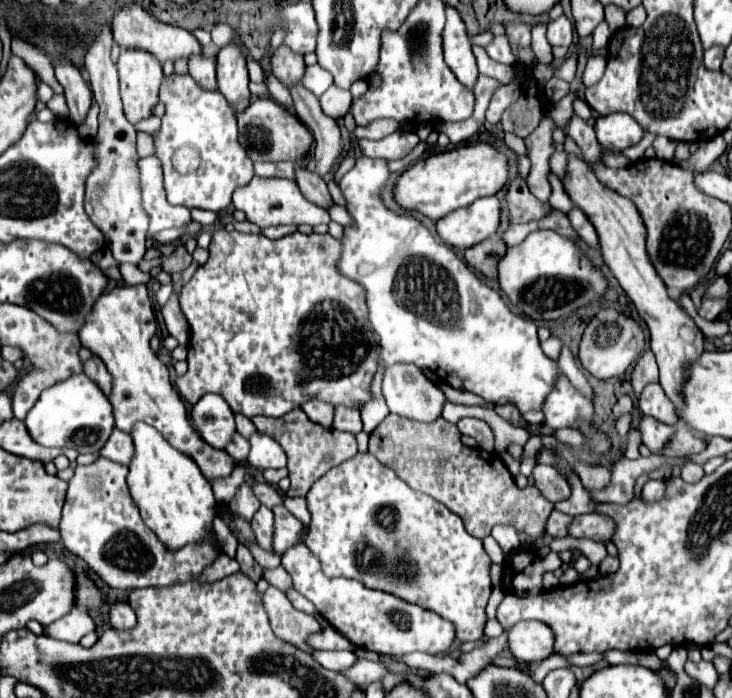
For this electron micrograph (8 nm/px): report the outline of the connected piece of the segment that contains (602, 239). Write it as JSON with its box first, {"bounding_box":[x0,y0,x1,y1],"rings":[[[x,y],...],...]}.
{"bounding_box":[561,153,703,407],"rings":[[[573,153],[567,155],[567,167],[565,167],[565,175],[561,183],[563,183],[565,193],[571,197],[571,201],[593,223],[599,235],[599,245],[601,245],[601,253],[607,267],[611,269],[611,273],[615,275],[615,279],[619,281],[627,297],[633,301],[639,317],[647,323],[649,335],[651,335],[649,345],[659,363],[659,375],[661,375],[659,381],[667,397],[673,401],[673,405],[679,407],[683,403],[679,397],[679,385],[685,377],[685,367],[687,367],[685,363],[693,361],[695,357],[699,357],[699,353],[703,353],[703,333],[699,331],[695,321],[685,313],[685,309],[679,305],[679,301],[669,297],[665,283],[657,275],[645,247],[647,229],[641,219],[641,213],[637,211],[631,199],[599,183],[593,169],[581,157]]]}

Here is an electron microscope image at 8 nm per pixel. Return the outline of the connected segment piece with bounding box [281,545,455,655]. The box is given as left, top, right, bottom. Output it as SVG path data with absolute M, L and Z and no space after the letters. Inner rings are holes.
M295 545L287 549L283 553L281 565L291 575L293 587L303 597L307 597L317 607L317 611L355 647L363 647L375 653L389 653L389 655L407 655L413 651L435 655L439 651L449 649L449 645L455 641L453 623L429 609L423 609L415 603L407 603L385 591L367 589L355 579L323 577L319 569L319 561L315 561L315 557L307 553L305 545Z

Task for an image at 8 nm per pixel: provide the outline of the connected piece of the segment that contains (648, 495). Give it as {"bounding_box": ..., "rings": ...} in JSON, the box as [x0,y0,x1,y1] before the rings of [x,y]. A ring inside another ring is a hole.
{"bounding_box":[643,481,665,501],"rings":[[[647,481],[643,487],[643,499],[645,501],[657,501],[665,493],[665,481]]]}

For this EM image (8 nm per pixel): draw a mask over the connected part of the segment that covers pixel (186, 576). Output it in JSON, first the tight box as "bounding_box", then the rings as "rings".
{"bounding_box":[59,457,217,589],"rings":[[[99,457],[97,461],[89,465],[77,465],[75,475],[69,479],[69,489],[67,489],[67,499],[61,511],[61,525],[59,525],[59,535],[63,547],[77,555],[85,561],[89,569],[93,569],[111,589],[139,589],[139,587],[167,587],[175,583],[187,583],[197,577],[203,567],[211,565],[217,557],[215,549],[211,543],[199,543],[199,545],[185,545],[183,549],[171,553],[165,549],[161,541],[157,541],[155,533],[143,523],[139,509],[135,501],[129,495],[125,477],[129,469],[125,465],[119,465],[111,459]]]}

